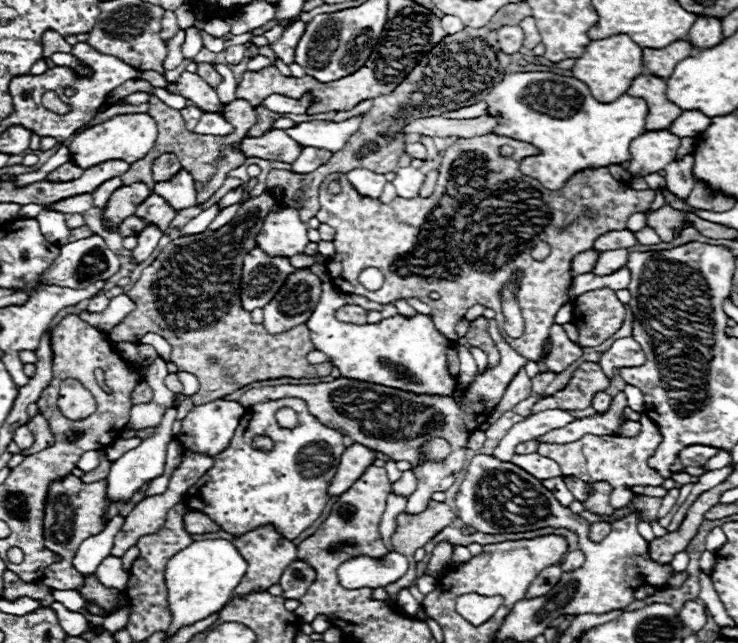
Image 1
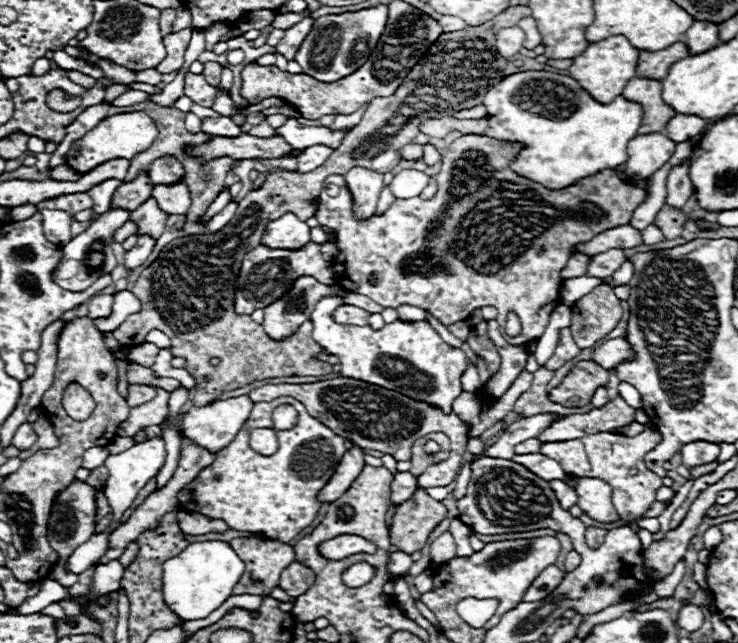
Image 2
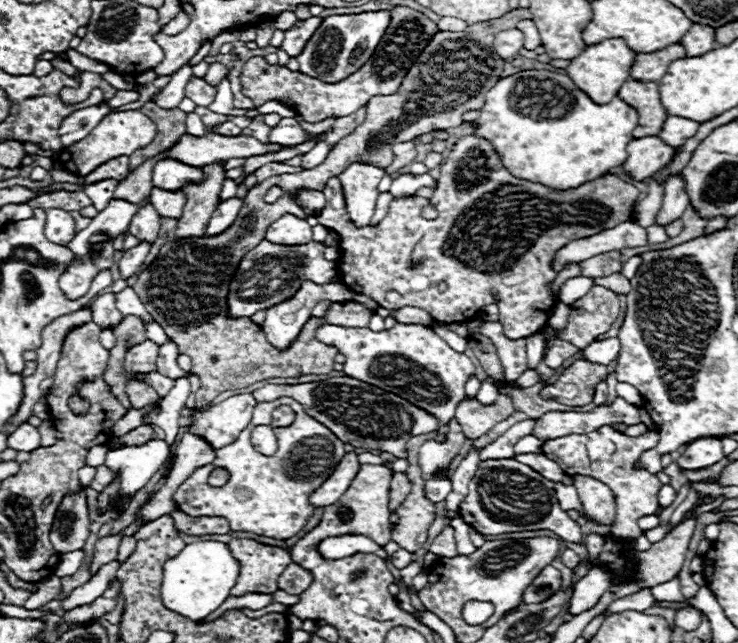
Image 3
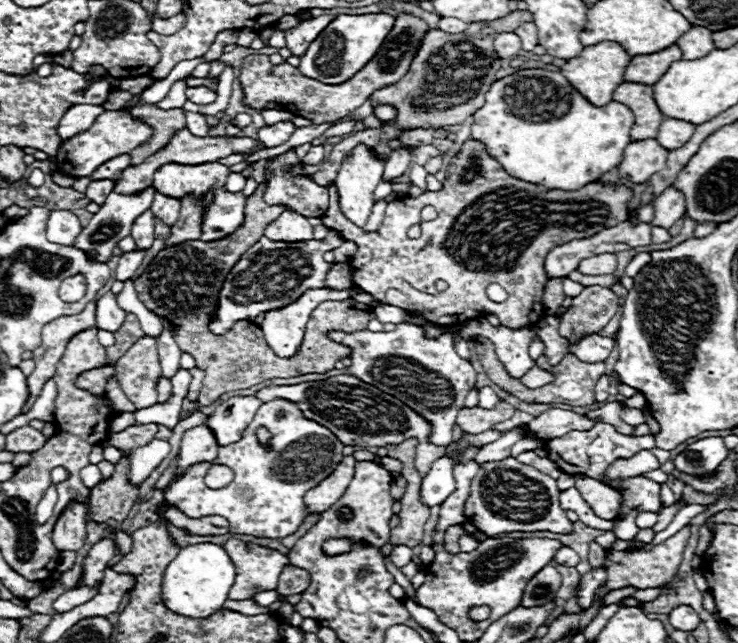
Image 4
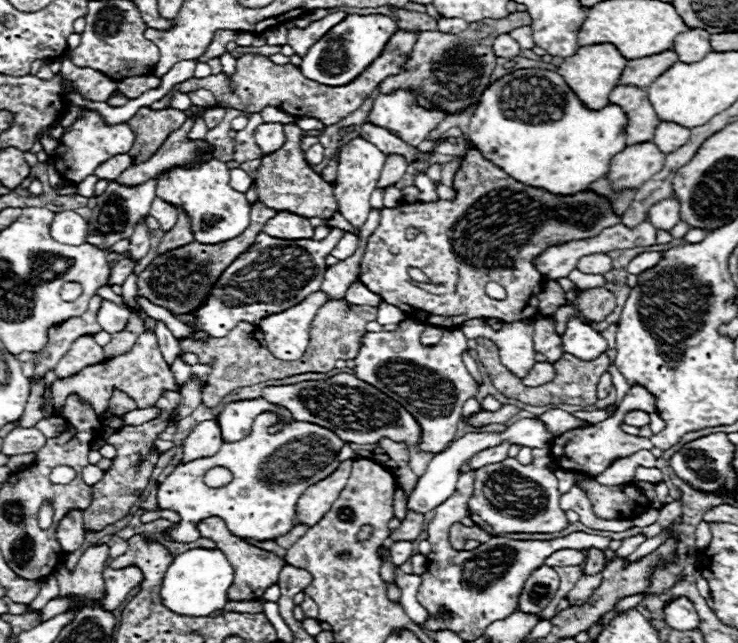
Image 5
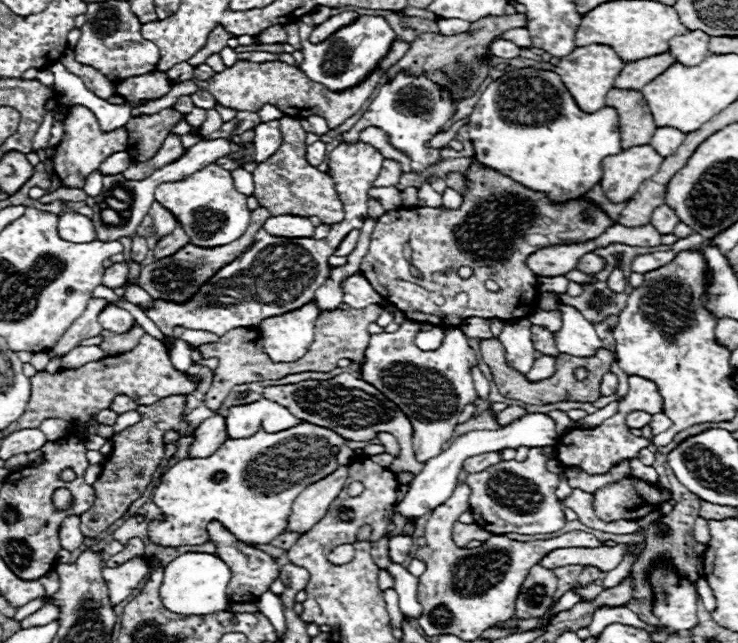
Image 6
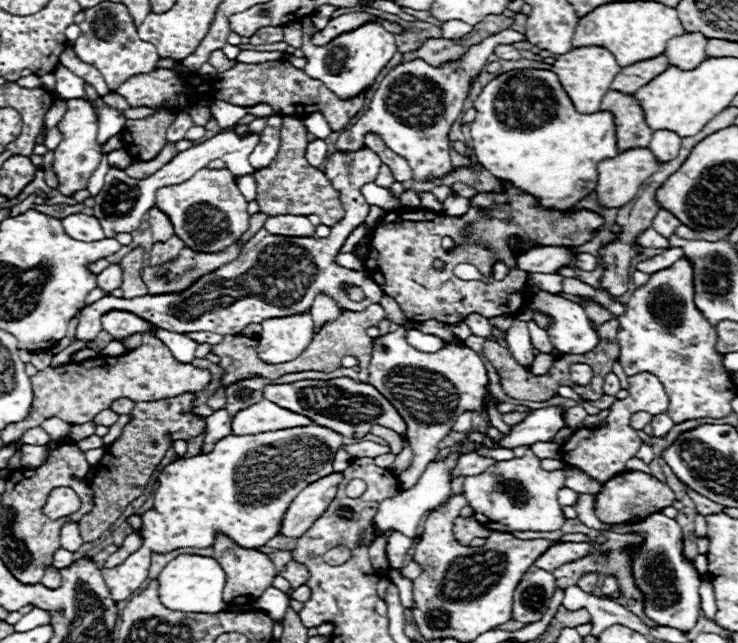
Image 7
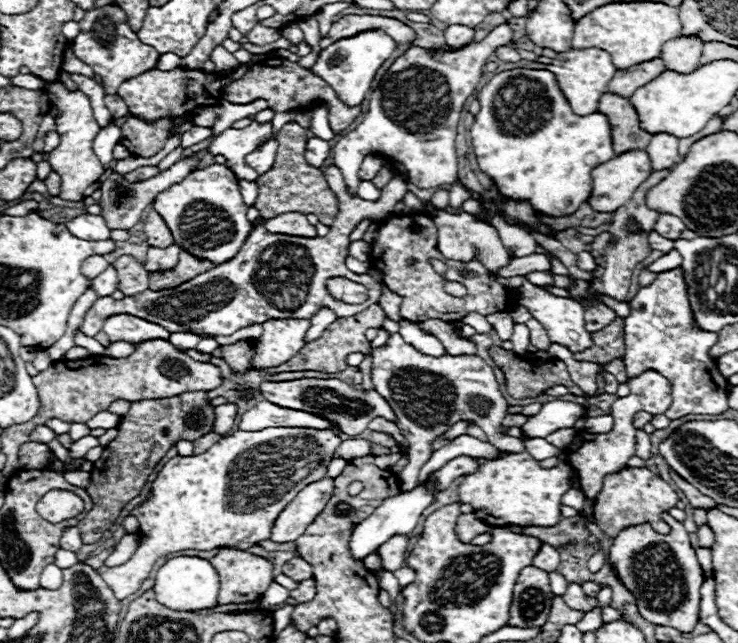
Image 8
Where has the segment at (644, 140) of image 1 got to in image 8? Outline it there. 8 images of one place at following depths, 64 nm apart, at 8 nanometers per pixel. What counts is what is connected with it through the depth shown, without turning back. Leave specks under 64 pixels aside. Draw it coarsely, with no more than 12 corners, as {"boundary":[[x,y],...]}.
{"boundary":[[646,150],[592,170],[590,208],[614,212],[652,174]]}

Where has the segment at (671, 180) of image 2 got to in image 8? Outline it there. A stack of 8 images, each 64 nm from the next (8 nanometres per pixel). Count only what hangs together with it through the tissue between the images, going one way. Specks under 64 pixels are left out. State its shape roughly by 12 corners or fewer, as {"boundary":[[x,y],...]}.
{"boundary":[[660,214],[654,230],[672,240],[686,228],[678,216]]}

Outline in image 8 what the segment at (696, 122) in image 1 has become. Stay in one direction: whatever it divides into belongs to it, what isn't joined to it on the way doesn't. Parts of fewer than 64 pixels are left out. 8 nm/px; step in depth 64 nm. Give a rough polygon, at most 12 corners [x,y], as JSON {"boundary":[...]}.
{"boundary":[[652,136],[646,148],[652,170],[678,164],[678,138]]}

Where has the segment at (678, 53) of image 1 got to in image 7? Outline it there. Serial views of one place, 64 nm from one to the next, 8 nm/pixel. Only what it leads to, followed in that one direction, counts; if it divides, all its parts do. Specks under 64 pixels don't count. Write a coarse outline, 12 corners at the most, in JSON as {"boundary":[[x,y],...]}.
{"boundary":[[664,56],[626,66],[610,90],[634,94],[670,64]]}

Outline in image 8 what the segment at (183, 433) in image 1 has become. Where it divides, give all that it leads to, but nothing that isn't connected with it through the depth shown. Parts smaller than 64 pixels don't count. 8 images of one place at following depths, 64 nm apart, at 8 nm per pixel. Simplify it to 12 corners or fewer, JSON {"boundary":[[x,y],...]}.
{"boundary":[[262,400],[240,416],[240,430],[268,426],[336,430],[326,418]]}

